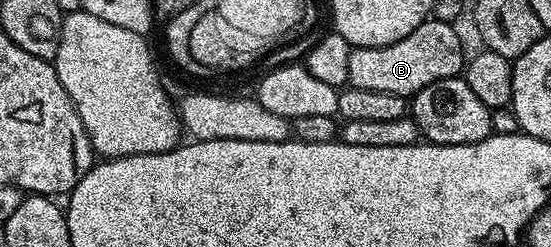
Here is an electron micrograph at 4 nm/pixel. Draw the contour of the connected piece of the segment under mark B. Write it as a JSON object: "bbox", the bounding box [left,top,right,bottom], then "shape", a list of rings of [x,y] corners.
{"bbox":[349,18,465,98],"shape":[[[428,18],[424,24],[417,26],[413,34],[401,38],[401,42],[393,42],[389,46],[376,48],[352,48],[349,58],[349,84],[352,88],[363,90],[385,90],[385,94],[397,94],[408,98],[416,96],[425,86],[433,86],[433,82],[441,82],[450,76],[459,76],[465,68],[463,44],[455,33],[456,25],[446,20]]]}

